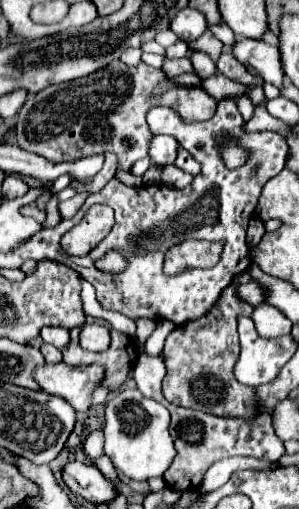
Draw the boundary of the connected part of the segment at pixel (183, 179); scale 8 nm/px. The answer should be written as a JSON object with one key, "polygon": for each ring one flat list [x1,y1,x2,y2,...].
{"polygon":[[167,165,161,171,161,183,167,183,171,187,185,187,185,185,189,185,189,181,191,181,191,175,183,173,175,165]]}

